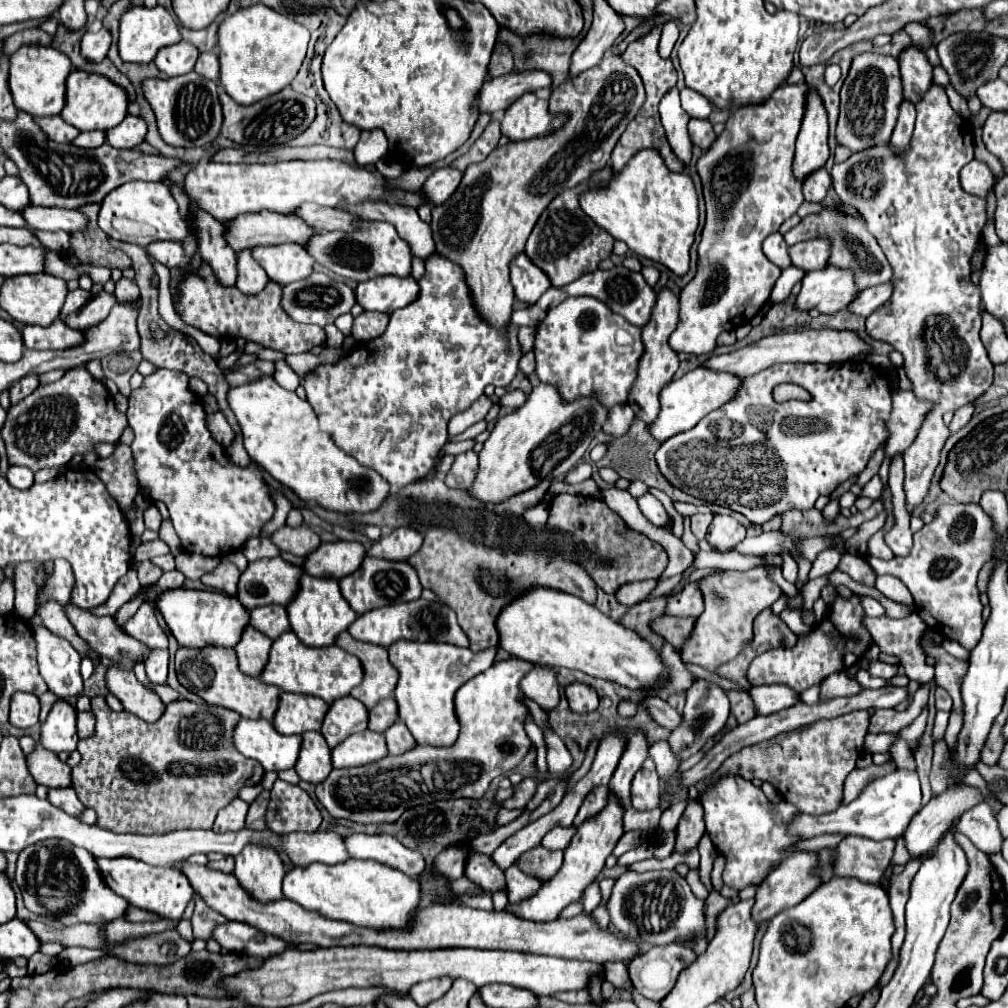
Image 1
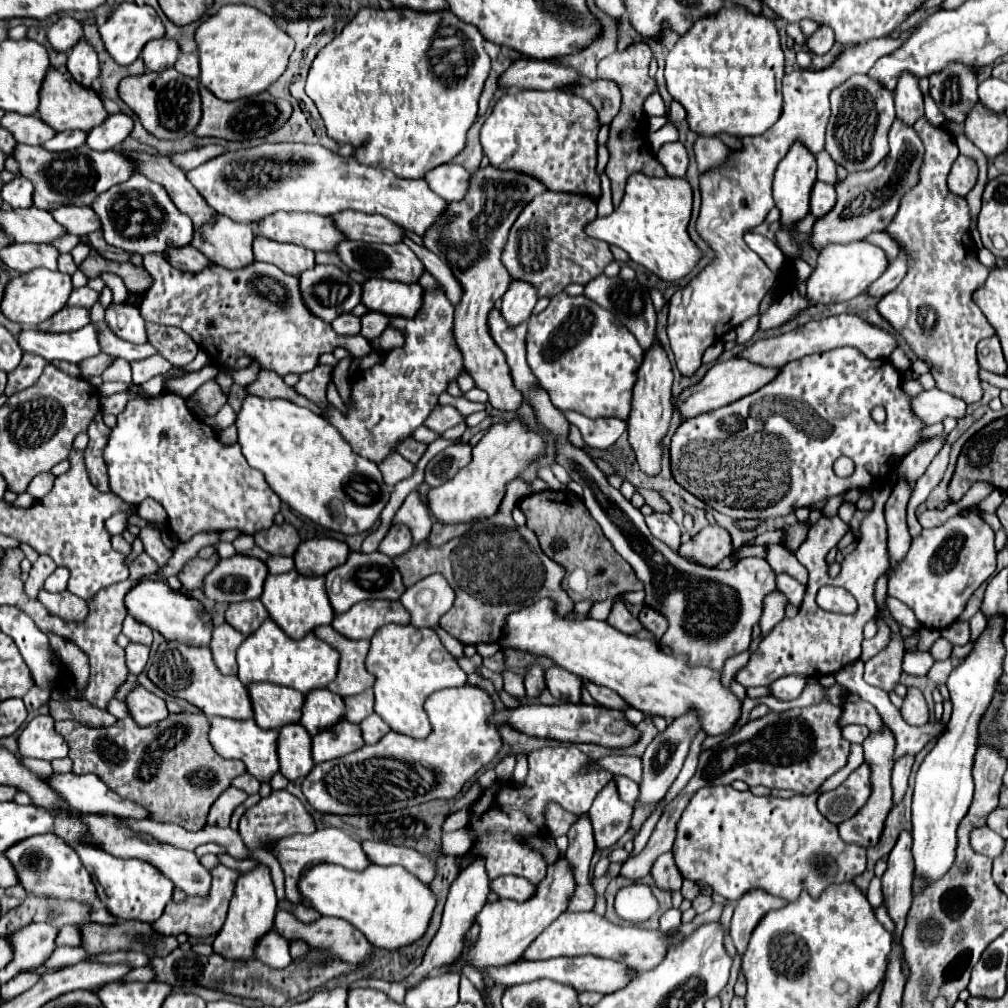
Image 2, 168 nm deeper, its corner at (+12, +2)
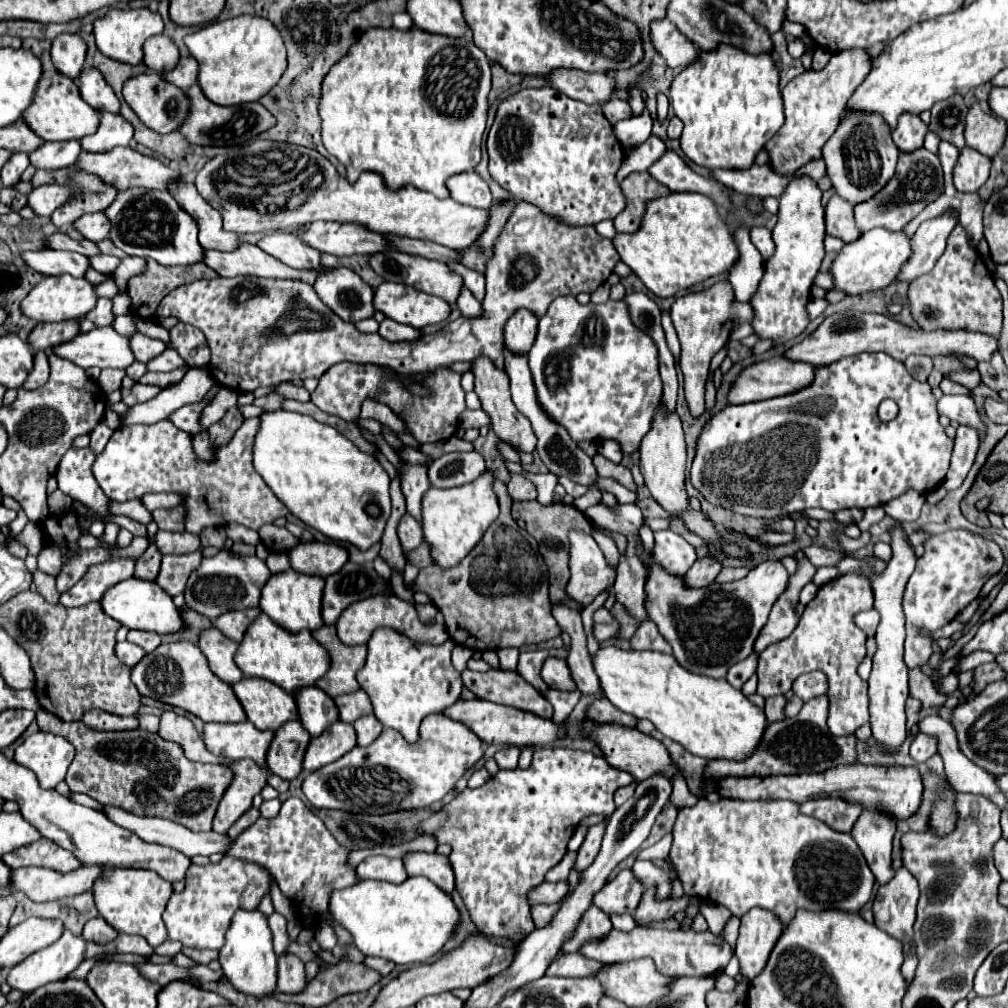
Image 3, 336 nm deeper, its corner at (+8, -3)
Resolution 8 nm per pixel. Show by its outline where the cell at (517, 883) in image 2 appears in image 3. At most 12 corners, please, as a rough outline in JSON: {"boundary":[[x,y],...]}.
{"boundary":[[545,881],[527,893],[533,903],[557,903],[567,881]]}

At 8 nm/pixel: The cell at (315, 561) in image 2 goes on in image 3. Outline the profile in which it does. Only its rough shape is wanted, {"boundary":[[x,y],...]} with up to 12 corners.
{"boundary":[[299,543],[291,569],[329,577],[349,559],[337,543]]}

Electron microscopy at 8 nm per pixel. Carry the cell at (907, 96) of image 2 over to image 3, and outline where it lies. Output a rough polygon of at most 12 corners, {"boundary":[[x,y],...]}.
{"boundary":[[919,115],[899,117],[893,141],[901,151],[923,145],[927,127]]}

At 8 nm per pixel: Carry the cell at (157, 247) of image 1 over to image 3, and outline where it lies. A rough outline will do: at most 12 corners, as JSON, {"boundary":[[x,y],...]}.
{"boundary":[[241,243],[231,253],[205,251],[219,277],[255,275],[315,283],[319,271],[295,271]]}

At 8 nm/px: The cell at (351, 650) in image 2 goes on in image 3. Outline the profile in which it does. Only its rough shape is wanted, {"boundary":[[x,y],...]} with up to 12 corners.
{"boundary":[[333,625],[313,631],[331,669],[317,681],[327,695],[359,691],[367,645],[345,645]]}

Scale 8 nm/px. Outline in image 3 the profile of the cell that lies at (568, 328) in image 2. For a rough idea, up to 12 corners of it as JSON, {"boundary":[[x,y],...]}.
{"boundary":[[555,299],[529,367],[575,441],[639,449],[663,395],[625,303]]}

